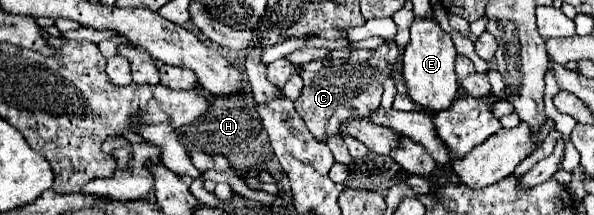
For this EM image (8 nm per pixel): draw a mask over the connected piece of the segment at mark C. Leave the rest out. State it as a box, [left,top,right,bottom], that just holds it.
[295,38,399,140]

